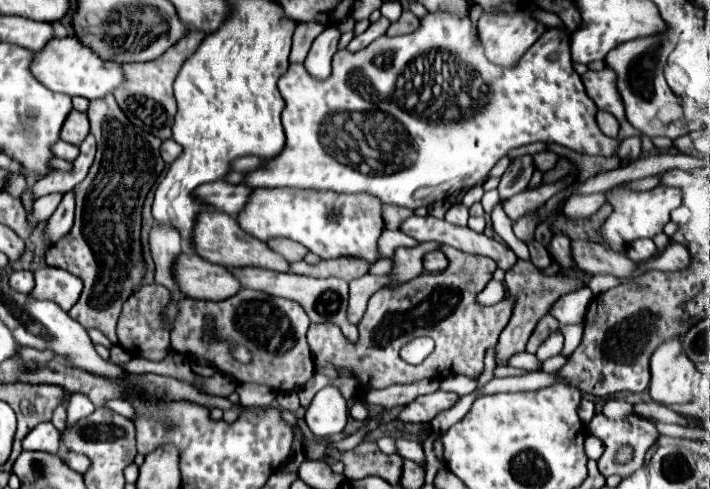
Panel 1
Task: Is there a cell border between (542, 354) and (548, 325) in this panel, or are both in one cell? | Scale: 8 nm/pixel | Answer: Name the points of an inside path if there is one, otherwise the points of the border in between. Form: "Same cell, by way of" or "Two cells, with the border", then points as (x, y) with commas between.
Two cells, with the border (536, 354), (537, 350), (541, 347), (541, 344), (543, 344), (545, 340), (548, 340), (551, 334), (554, 334), (555, 332), (562, 330)

